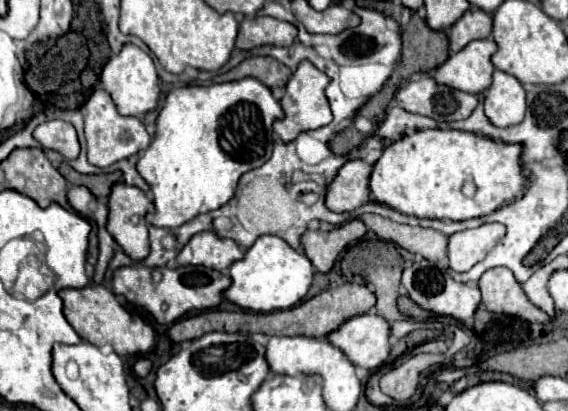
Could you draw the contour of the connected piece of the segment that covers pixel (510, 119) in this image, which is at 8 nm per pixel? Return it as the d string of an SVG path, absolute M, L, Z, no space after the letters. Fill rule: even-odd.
M494 70L492 86L486 90L484 112L494 126L514 126L524 120L526 92L518 78Z

